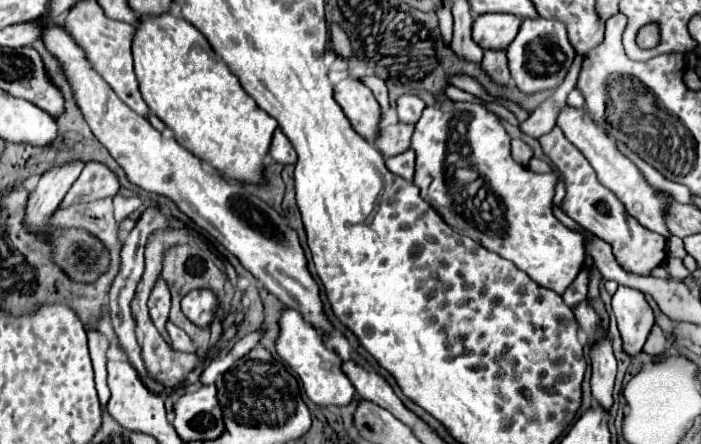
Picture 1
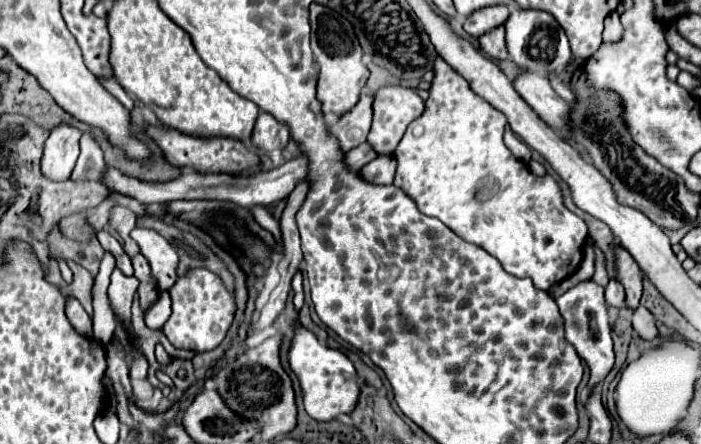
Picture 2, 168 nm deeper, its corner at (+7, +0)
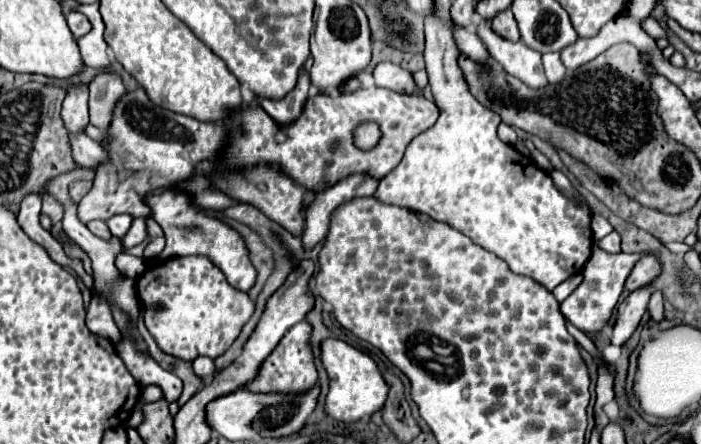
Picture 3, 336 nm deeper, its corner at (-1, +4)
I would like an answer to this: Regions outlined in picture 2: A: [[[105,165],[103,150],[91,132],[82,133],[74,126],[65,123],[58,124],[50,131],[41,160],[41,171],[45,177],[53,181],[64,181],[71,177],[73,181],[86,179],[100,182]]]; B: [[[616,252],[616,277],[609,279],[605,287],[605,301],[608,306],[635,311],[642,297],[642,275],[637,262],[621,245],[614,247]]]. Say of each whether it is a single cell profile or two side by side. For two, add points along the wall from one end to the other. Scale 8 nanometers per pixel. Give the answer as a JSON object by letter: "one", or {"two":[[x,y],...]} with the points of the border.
{"A":{"two":[[82,133],[79,138],[79,153],[70,173],[71,176]]},"B":{"two":[[616,277],[623,286],[626,308]]}}

